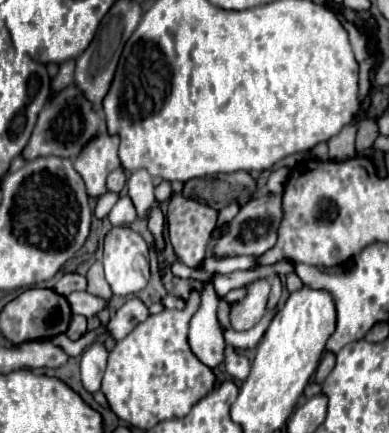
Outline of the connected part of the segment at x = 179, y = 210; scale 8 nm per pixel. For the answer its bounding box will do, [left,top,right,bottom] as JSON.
[166,195,218,267]

